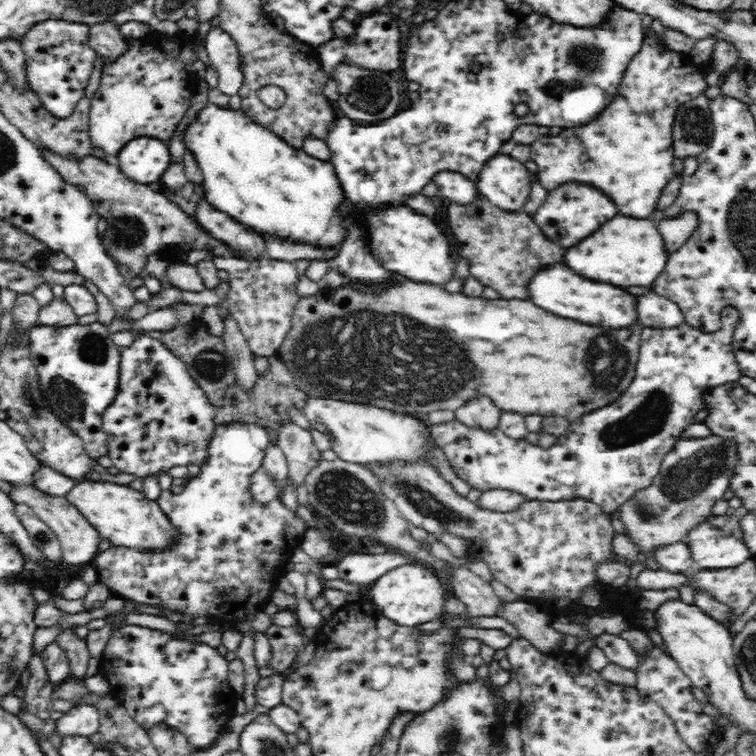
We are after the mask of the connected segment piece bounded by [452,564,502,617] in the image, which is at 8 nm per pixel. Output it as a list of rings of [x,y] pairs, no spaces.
[[[454,565],[454,590],[457,598],[467,607],[471,617],[494,617],[501,599],[494,594],[488,581],[462,566]]]

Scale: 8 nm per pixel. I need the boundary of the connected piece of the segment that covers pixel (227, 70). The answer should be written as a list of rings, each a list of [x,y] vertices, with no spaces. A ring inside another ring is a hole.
[[[222,25],[212,26],[206,32],[205,49],[210,64],[218,71],[217,87],[226,95],[236,93],[241,74],[237,71],[235,44]]]

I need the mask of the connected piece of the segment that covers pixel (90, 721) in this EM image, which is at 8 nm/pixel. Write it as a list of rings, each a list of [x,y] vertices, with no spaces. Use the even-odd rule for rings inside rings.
[[[88,702],[74,705],[56,721],[56,732],[62,734],[86,734],[99,732],[100,711]]]

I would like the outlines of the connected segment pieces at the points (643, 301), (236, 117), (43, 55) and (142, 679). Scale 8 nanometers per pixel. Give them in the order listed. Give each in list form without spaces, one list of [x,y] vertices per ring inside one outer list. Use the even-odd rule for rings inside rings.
[[[646,287],[644,292],[633,297],[636,320],[640,321],[645,327],[672,327],[678,326],[680,321],[684,321],[677,304],[658,294],[651,287]]]
[[[207,101],[184,128],[174,128],[169,142],[177,137],[203,175],[204,197],[260,234],[272,231],[318,245],[338,245],[346,236],[333,210],[344,196],[333,165],[291,148],[241,108]]]
[[[48,17],[35,23],[22,39],[25,61],[30,63],[28,81],[40,93],[42,101],[55,116],[68,117],[74,112],[78,99],[90,77],[95,50],[89,43],[89,25],[76,21]]]
[[[122,626],[106,642],[100,654],[101,670],[108,678],[110,692],[147,731],[164,726],[168,731],[183,735],[195,749],[210,747],[222,734],[228,718],[234,715],[233,705],[238,696],[228,681],[228,661],[222,648],[217,649],[206,642],[188,642],[170,633],[146,626]]]

